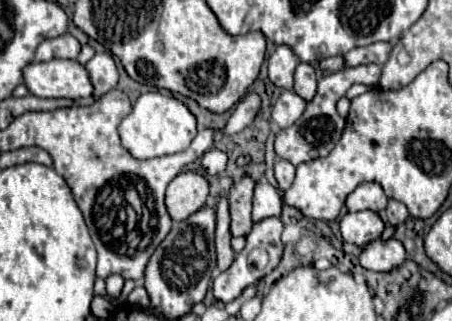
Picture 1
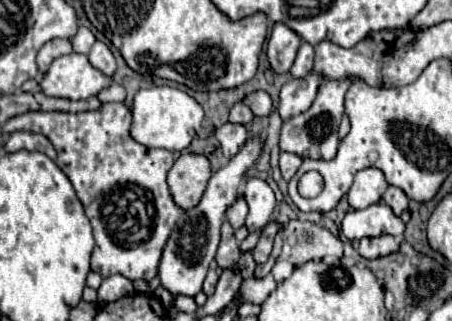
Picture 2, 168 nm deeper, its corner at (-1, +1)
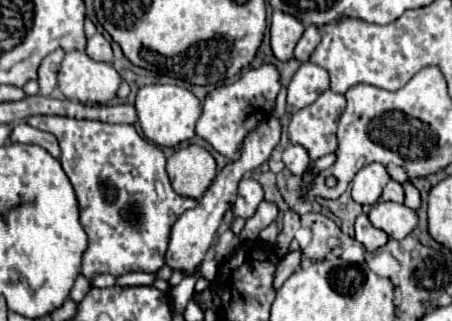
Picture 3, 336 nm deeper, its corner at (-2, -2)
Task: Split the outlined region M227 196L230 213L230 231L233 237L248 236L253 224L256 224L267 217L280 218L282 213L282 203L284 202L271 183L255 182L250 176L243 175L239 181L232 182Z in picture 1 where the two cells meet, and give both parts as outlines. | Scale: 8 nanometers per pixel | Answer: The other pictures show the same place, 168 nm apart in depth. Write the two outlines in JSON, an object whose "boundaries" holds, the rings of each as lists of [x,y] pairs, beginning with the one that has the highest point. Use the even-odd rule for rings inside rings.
{"boundaries":[[[[243,175],[239,181],[232,182],[227,196],[230,213],[230,231],[233,237],[248,236],[252,227],[252,199],[255,181]]],[[[255,182],[251,213],[253,224],[267,219],[267,217],[280,218],[283,202],[279,191],[271,183]]]]}

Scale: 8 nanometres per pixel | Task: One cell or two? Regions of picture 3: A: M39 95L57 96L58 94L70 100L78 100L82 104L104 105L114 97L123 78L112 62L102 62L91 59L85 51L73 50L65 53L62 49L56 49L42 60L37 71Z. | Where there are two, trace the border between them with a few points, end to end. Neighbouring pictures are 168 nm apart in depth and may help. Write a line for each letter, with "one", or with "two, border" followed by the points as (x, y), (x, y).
A: two, border (65, 53), (56, 77), (57, 91), (59, 93)

